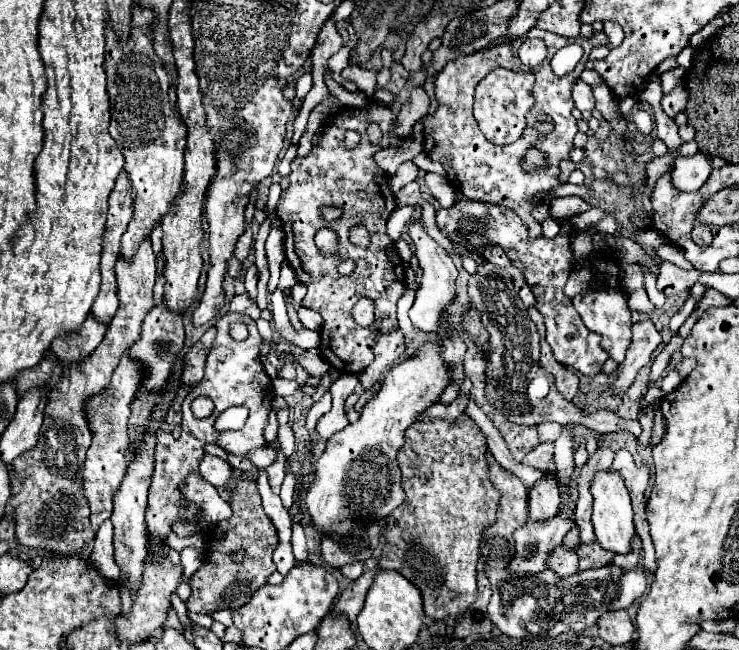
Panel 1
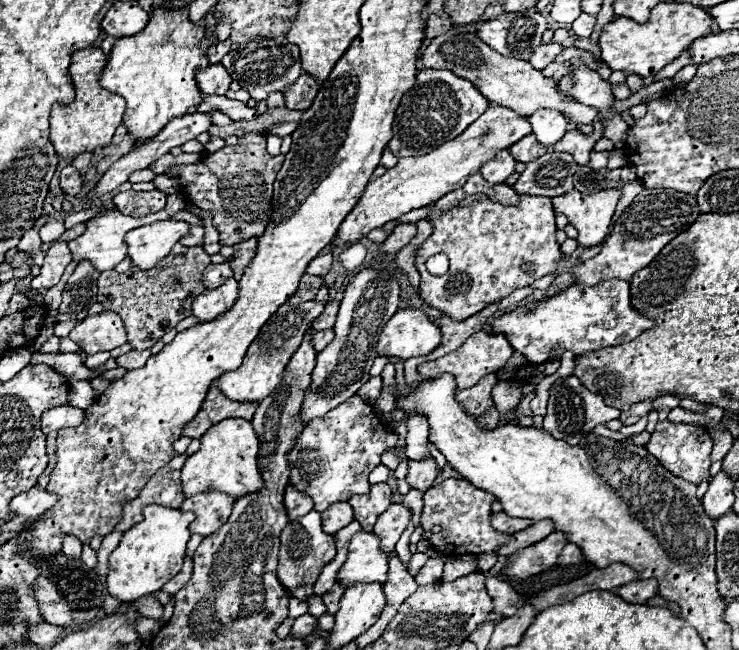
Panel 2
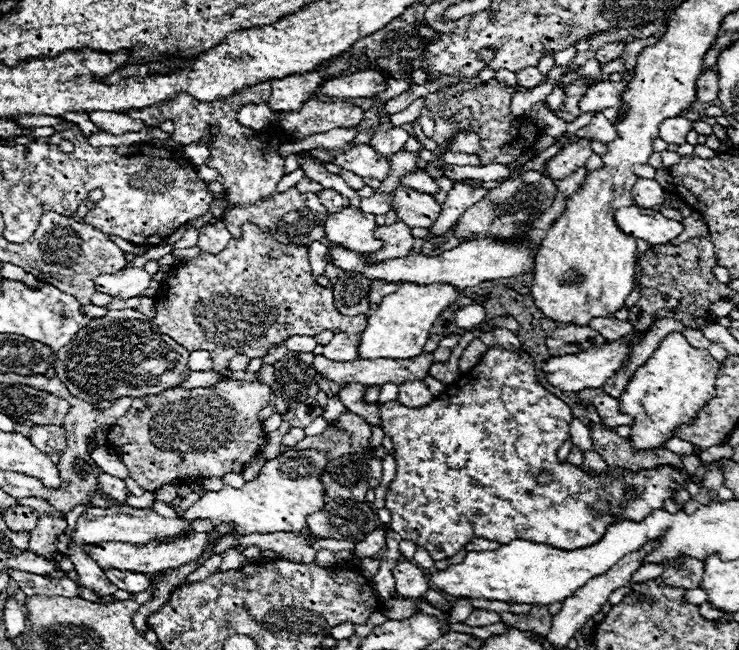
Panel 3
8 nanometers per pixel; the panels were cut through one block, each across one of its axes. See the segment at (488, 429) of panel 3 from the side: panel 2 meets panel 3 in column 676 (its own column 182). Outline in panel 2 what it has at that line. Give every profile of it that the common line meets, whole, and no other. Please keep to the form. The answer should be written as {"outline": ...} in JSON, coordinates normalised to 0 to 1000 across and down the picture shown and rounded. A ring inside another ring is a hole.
{"outline":[[[311,643],[290,652],[271,674],[271,692],[254,702],[246,720],[246,751],[252,766],[281,754],[303,754],[306,760],[314,760],[319,766],[336,757],[346,757],[355,745],[346,717],[346,702],[349,702],[349,674],[336,646]]]}

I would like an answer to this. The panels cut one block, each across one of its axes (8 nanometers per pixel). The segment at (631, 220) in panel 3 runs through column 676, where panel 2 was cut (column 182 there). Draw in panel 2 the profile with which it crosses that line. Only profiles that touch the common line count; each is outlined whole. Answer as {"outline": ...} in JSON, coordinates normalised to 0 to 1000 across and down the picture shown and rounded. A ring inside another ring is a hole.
{"outline":[[[217,338],[208,345],[176,354],[168,366],[179,409],[189,415],[208,412],[217,397],[225,397],[233,378],[254,360],[254,345],[241,338]]]}

